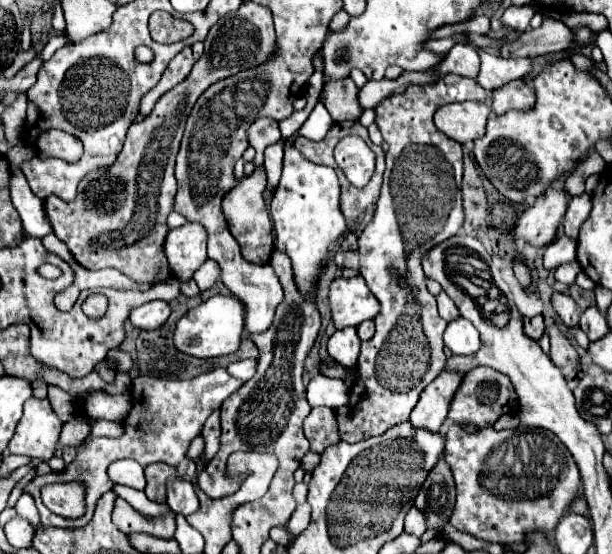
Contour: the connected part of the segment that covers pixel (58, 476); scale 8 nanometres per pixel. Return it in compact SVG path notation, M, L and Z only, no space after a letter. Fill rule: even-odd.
M213 369L203 375L197 375L187 381L173 381L173 379L157 379L157 377L147 377L139 375L133 379L133 389L131 389L131 411L123 421L123 435L119 439L109 439L109 437L87 437L79 447L77 447L77 457L73 463L67 467L65 473L50 472L45 475L35 477L23 487L23 493L29 493L35 499L35 505L41 515L41 525L43 527L65 527L65 529L75 529L83 527L91 521L97 499L107 493L115 483L107 475L107 467L117 461L117 459L135 459L141 467L147 467L151 463L167 463L177 467L185 459L185 451L191 443L193 437L201 433L201 427L209 413L213 409L219 409L223 401L235 393L243 381L231 377L227 369ZM73 479L81 479L87 485L87 511L81 519L65 519L55 513L51 513L43 503L41 503L41 487L50 483L67 483Z

